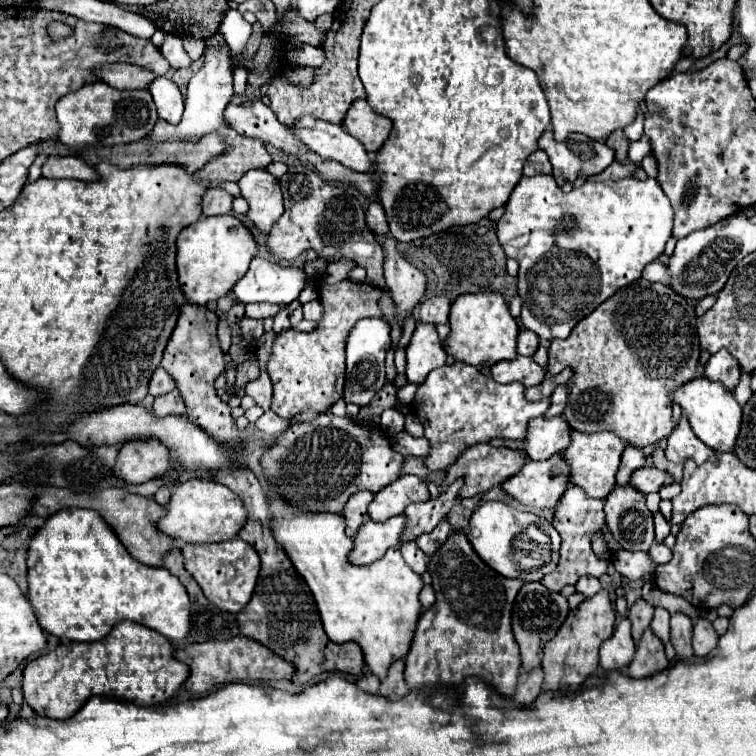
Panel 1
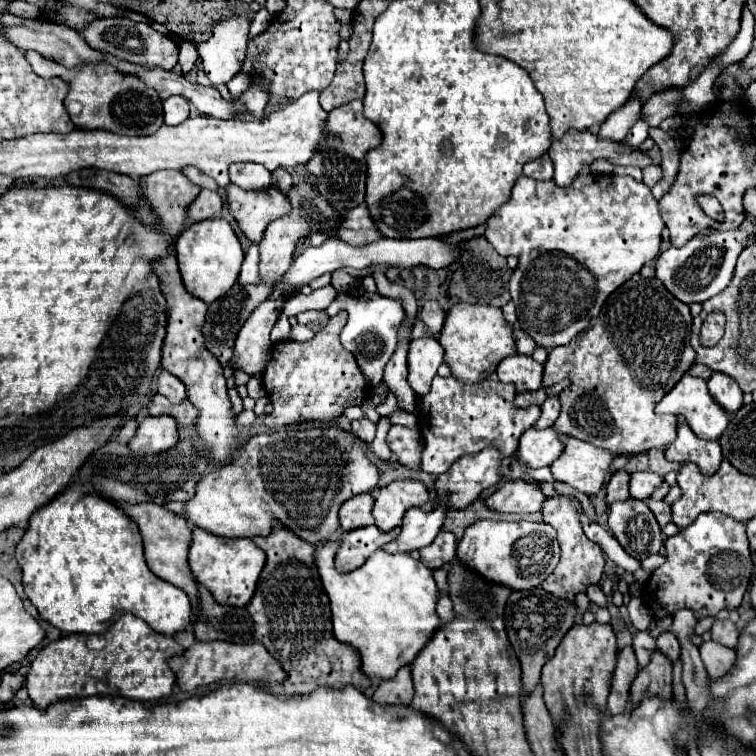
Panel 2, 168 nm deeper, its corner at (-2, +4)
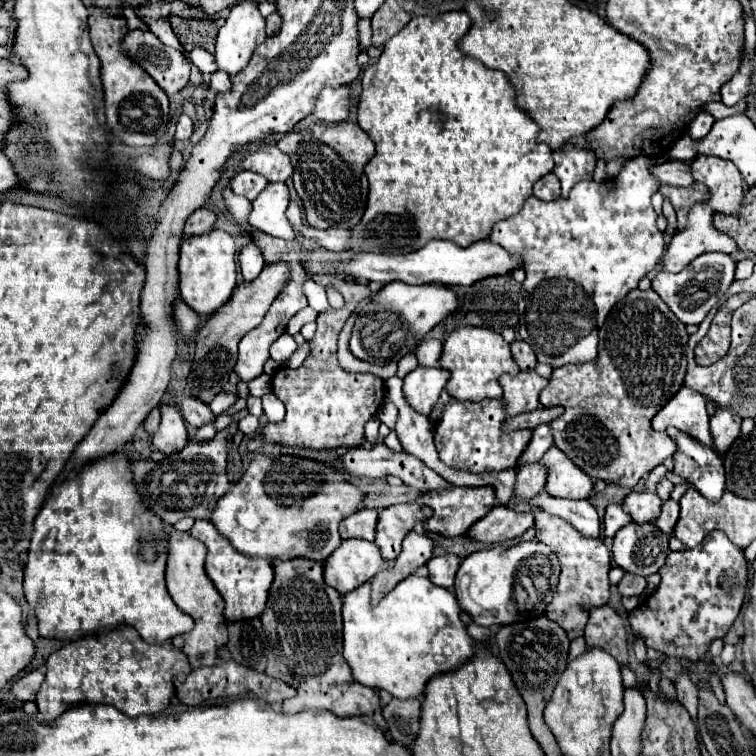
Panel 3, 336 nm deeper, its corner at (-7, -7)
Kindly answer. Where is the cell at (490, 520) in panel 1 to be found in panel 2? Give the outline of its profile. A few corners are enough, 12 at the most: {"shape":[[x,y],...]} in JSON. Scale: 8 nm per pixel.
{"shape":[[477,520],[457,558],[513,590],[559,562],[545,522]]}

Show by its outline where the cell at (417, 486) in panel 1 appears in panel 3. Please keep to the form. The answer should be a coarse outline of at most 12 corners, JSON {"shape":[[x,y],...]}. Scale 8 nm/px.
{"shape":[[392,505],[378,517],[376,539],[386,561],[396,559],[406,533],[432,509]]}

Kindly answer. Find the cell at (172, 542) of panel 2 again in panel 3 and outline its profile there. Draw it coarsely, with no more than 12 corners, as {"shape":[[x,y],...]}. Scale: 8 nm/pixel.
{"shape":[[170,533],[166,585],[194,629],[172,639],[190,665],[228,643],[204,543]]}

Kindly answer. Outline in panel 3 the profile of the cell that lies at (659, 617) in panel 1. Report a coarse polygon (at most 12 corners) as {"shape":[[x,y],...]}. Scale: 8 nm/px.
{"shape":[[684,673],[676,681],[678,701],[696,719],[698,689]]}

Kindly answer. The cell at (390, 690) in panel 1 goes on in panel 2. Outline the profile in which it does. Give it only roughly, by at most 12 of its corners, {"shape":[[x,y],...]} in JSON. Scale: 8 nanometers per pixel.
{"shape":[[409,666],[383,680],[373,694],[379,704],[409,704],[413,682]]}

